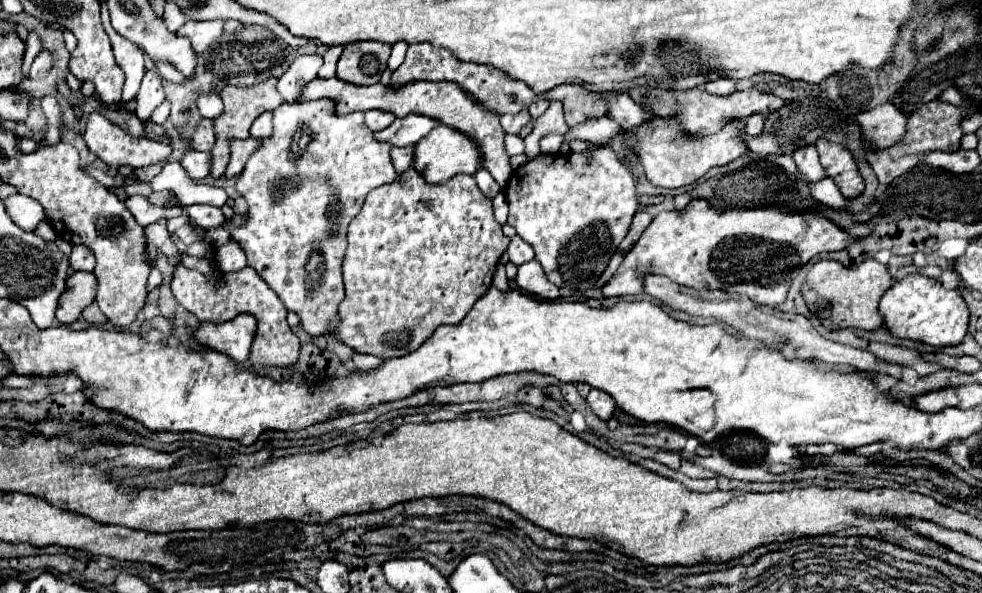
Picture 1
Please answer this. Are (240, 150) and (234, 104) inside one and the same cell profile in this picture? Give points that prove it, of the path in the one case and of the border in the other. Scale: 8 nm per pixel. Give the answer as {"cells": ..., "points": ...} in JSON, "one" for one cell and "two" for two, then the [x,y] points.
{"cells":"two","points":[[224,176],[225,169],[230,157],[229,139],[235,138],[245,140],[248,139],[250,136]]}

